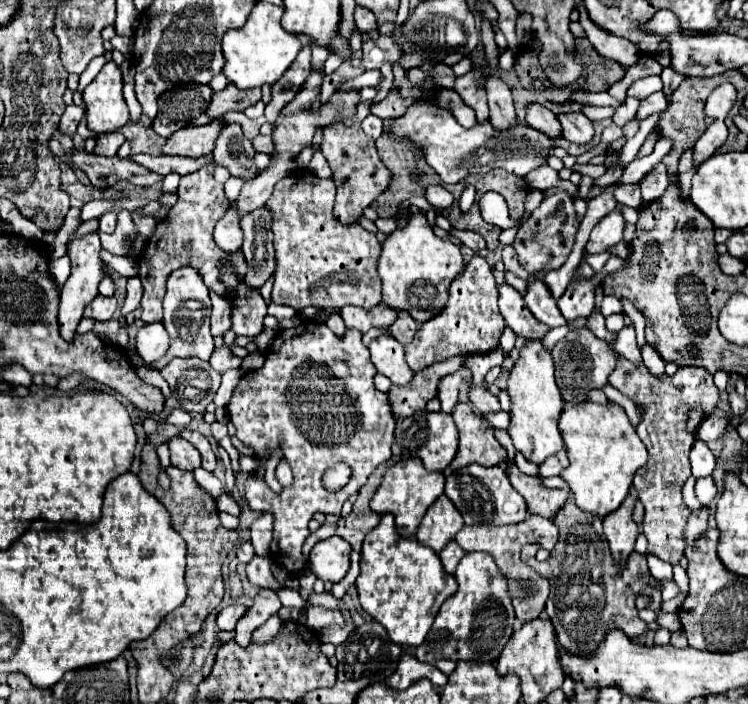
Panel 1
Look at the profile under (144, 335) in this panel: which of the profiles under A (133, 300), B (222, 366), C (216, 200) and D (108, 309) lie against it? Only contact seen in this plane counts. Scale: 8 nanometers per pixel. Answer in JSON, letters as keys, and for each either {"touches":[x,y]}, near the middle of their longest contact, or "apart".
{"A":"apart","B":"apart","C":{"touches":[153,321]},"D":"apart"}

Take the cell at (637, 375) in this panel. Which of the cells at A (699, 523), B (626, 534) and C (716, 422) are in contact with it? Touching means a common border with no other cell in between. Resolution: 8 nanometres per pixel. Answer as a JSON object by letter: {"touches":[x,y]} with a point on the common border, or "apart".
{"A":{"touches":[684,529]},"B":{"touches":[635,495]},"C":{"touches":[702,422]}}

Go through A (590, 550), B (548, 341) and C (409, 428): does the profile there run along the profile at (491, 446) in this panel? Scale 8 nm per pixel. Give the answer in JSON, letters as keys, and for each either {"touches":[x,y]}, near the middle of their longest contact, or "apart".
{"A":"apart","B":"apart","C":{"touches":[457,440]}}

